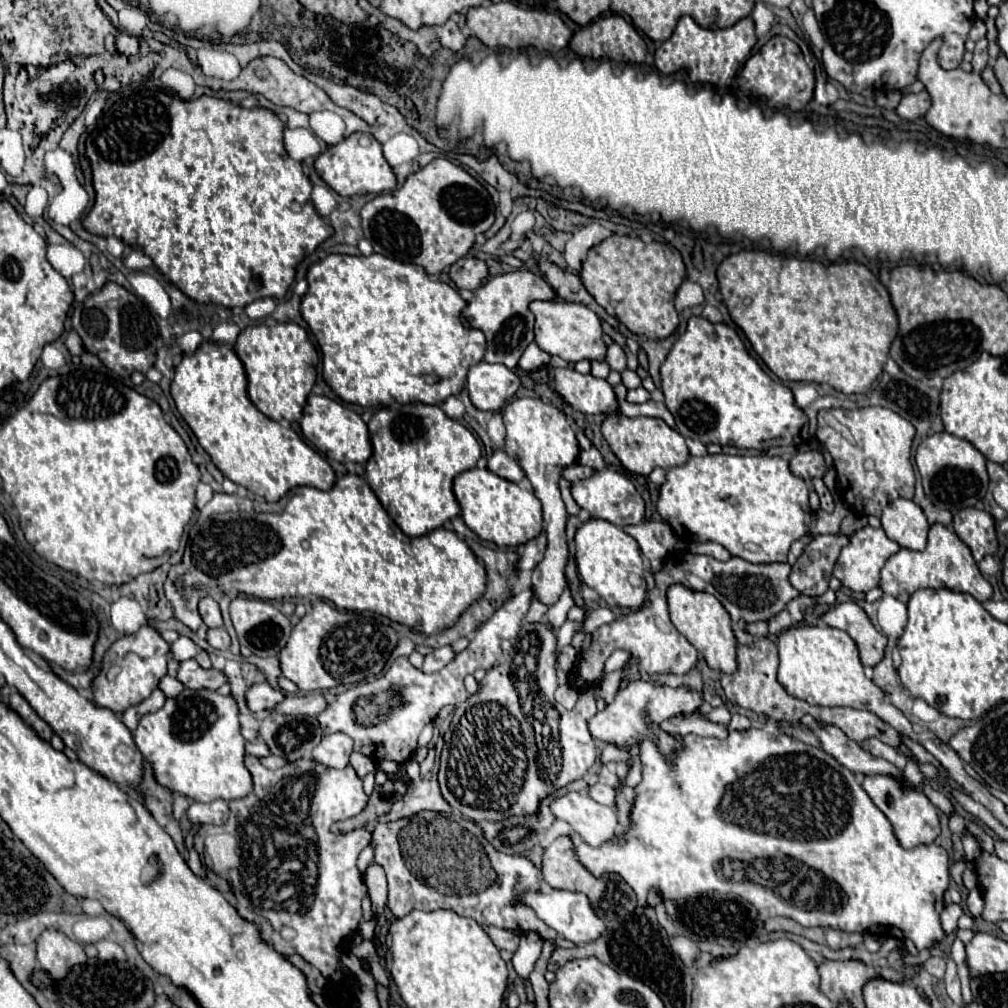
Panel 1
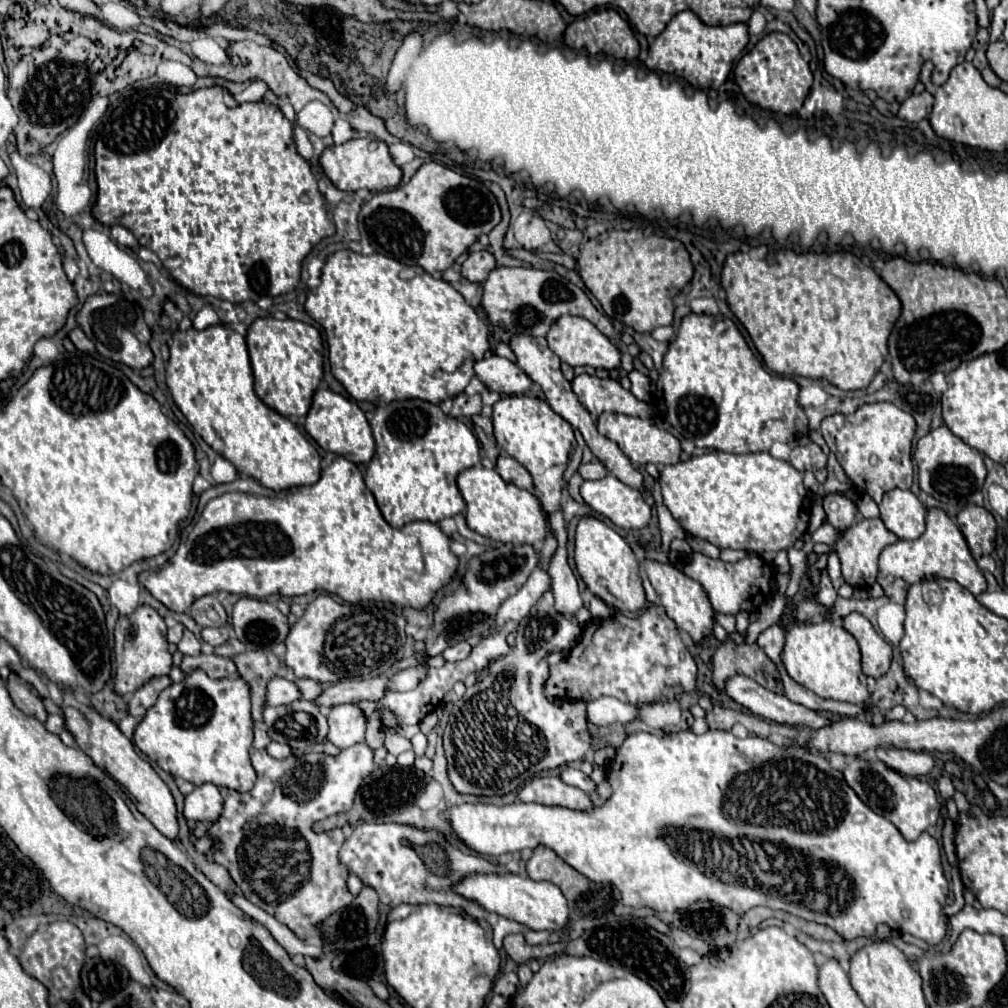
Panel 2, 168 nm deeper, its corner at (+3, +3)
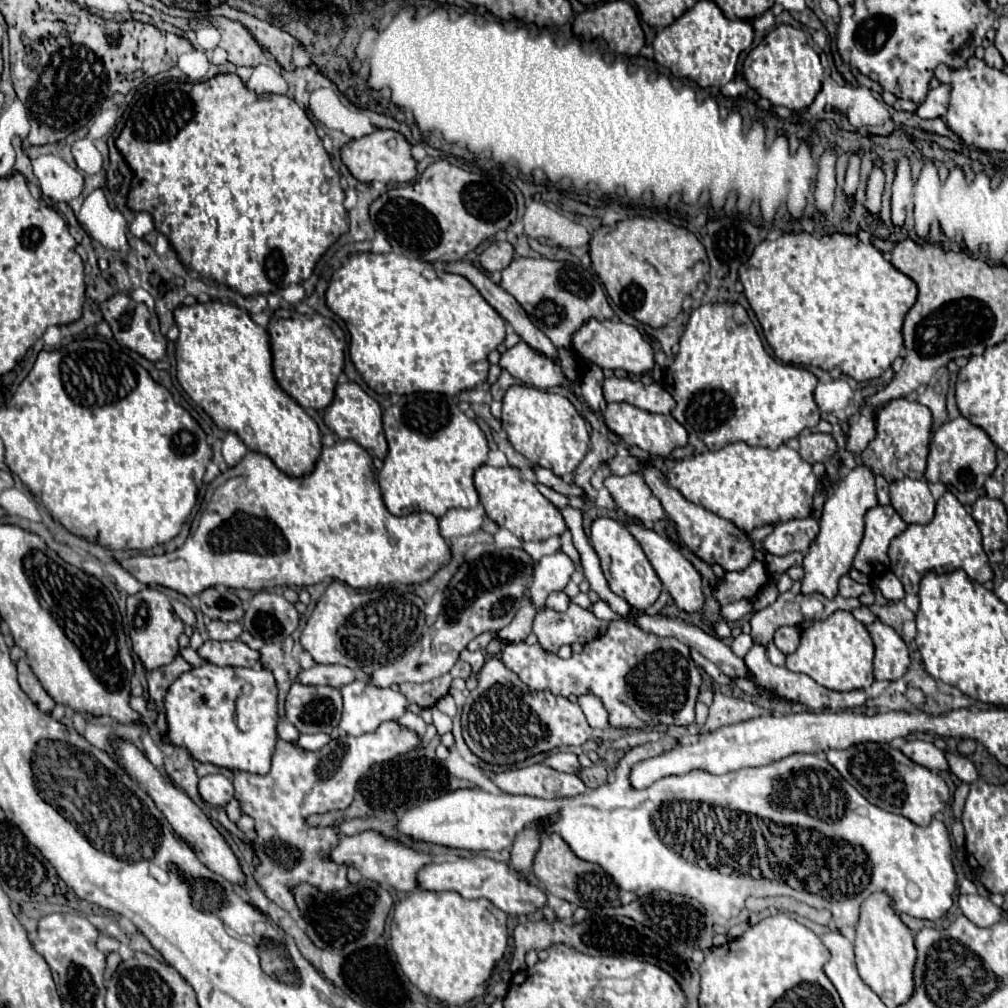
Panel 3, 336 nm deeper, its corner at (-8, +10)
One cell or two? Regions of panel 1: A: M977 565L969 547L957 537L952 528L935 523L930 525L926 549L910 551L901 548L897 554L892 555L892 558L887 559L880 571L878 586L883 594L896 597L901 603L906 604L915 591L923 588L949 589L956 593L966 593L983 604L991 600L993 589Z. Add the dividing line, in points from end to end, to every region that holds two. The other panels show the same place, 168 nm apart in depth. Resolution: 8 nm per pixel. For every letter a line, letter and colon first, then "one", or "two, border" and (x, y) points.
A: one

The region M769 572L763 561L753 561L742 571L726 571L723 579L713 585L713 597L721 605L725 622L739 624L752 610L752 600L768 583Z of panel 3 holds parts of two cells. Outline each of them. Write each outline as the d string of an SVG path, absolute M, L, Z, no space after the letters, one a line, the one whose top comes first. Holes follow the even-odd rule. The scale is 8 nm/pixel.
M753 558L742 571L726 571L723 579L713 585L712 596L721 606L740 599L752 602L770 580L769 576L765 563Z
M740 599L735 603L728 603L728 605L721 606L721 617L725 622L729 622L733 625L739 624L740 620L743 619L752 610L752 602L748 599Z

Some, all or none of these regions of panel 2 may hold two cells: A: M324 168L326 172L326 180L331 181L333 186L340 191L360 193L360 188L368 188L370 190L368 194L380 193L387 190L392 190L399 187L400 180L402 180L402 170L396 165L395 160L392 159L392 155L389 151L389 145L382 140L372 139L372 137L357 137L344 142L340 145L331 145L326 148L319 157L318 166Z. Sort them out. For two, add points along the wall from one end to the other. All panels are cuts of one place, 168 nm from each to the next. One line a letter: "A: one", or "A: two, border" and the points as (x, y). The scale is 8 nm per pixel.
A: one

